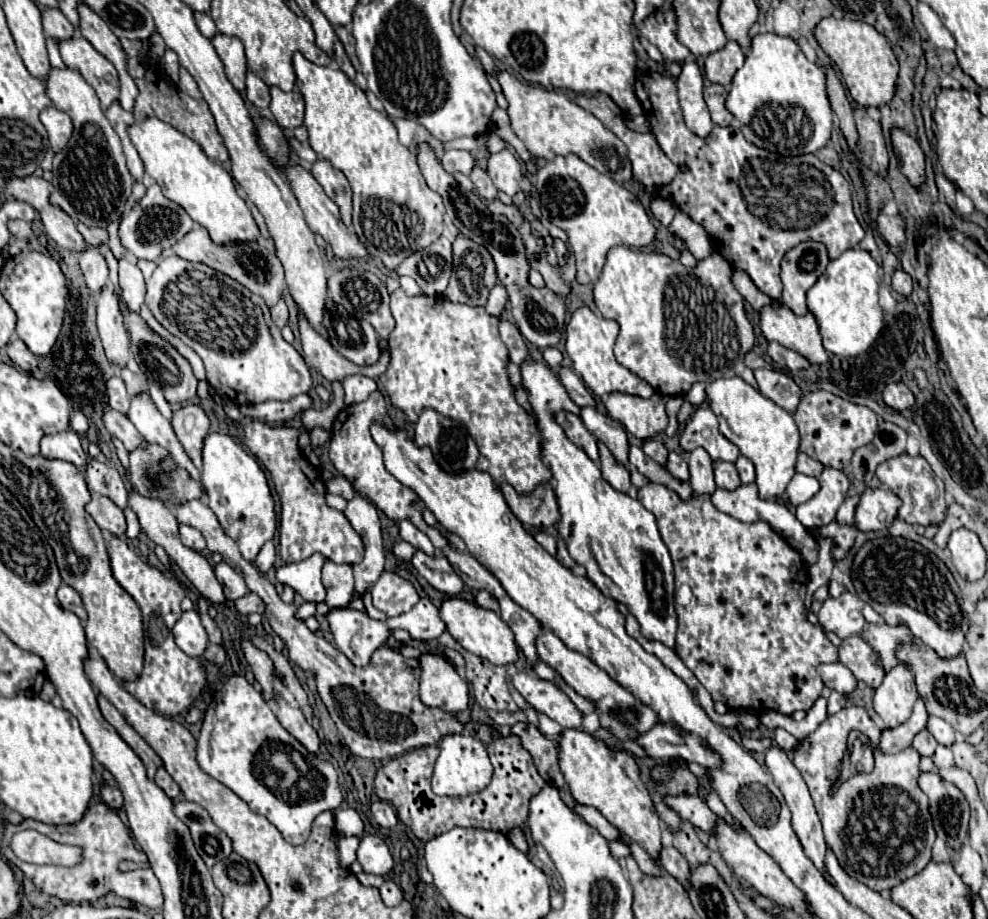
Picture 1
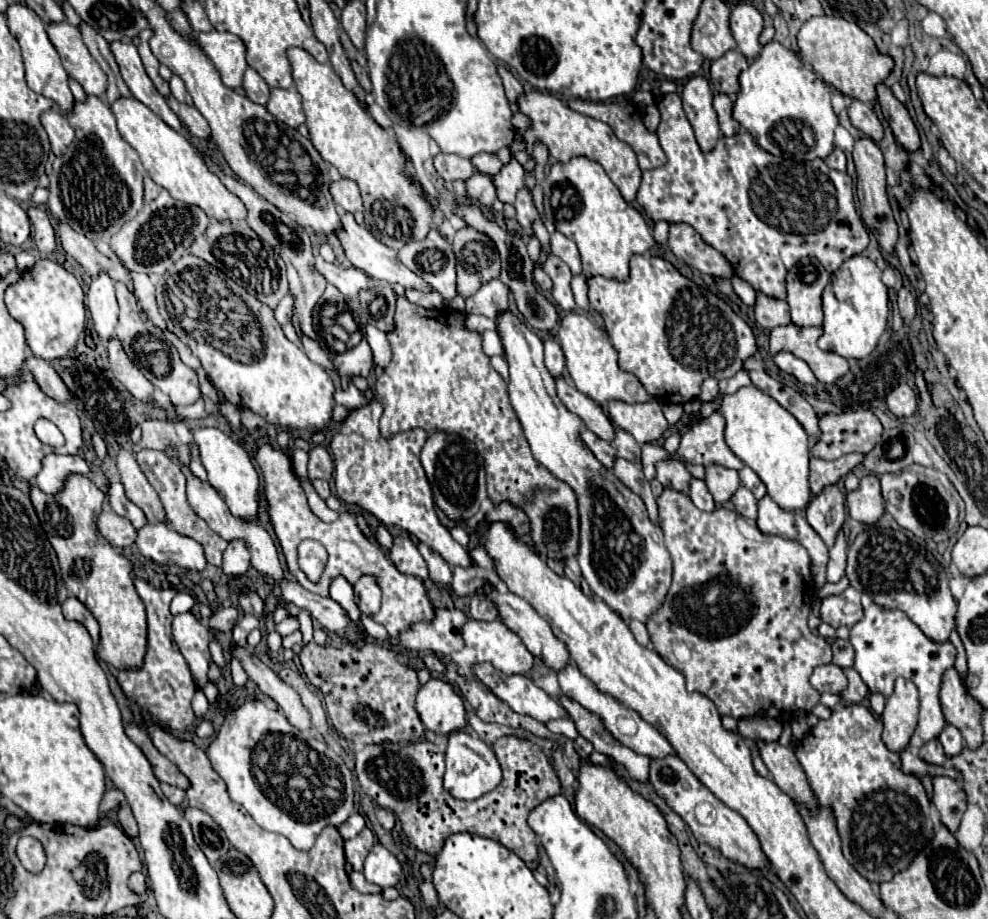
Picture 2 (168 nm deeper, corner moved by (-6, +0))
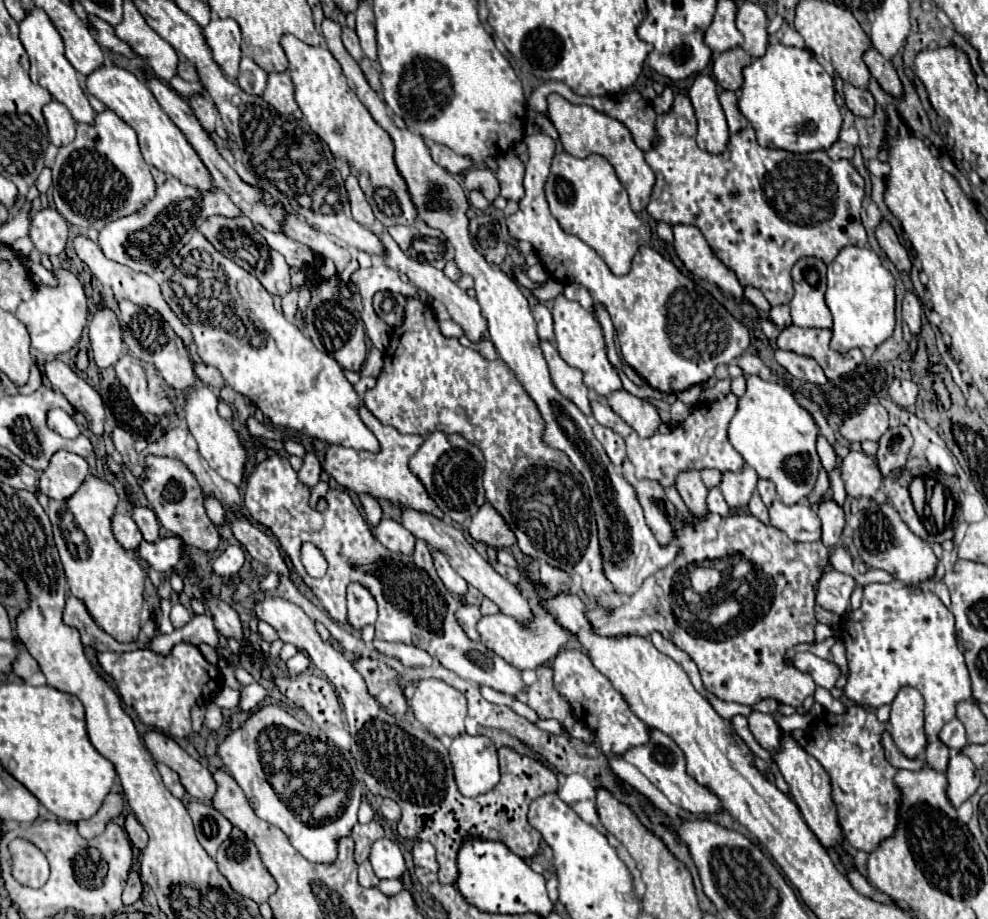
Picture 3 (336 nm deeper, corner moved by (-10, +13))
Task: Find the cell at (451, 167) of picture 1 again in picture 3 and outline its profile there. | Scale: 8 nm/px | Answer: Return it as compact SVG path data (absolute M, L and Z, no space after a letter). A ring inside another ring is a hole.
M434 144L430 148L432 152L432 158L438 166L446 168L450 174L462 174L464 170L468 170L470 166L474 166L474 162L470 158L464 158L460 154L456 154L454 150L450 150L448 146L442 146L442 144Z

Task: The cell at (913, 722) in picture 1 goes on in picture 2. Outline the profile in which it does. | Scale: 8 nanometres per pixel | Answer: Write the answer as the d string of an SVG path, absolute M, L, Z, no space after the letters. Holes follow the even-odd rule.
M876 603L864 609L864 617L850 629L848 641L854 647L852 669L860 673L870 693L880 692L885 697L889 697L898 677L912 681L918 688L920 700L918 727L910 739L910 747L918 749L928 741L936 739L946 727L946 719L940 707L940 685L946 669L954 667L956 647L950 641L936 643L930 637L926 637L922 629L914 625L900 609L886 609Z

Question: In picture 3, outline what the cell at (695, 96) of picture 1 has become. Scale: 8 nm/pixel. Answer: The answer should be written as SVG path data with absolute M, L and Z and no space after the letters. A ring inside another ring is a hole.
M700 74L694 78L688 96L698 118L698 146L712 154L724 152L728 142L728 126L724 110L718 102L716 82L708 74Z

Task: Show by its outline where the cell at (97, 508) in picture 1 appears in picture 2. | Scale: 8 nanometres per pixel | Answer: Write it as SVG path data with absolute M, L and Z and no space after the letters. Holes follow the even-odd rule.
M102 511L98 517L98 531L112 547L130 547L136 541L134 525L116 515L114 511Z

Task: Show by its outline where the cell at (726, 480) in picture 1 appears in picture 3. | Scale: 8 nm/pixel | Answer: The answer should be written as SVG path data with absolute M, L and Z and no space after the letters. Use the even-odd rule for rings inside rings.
M758 492L750 498L750 502L748 502L748 510L750 510L752 516L756 516L756 518L762 520L764 524L768 524L768 508L766 508L764 502L760 500L760 494L758 494Z

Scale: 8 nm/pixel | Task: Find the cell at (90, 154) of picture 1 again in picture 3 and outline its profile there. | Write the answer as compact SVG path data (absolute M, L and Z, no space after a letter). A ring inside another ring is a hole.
M108 108L104 112L98 112L92 124L76 126L76 138L68 146L62 146L58 150L56 162L52 166L52 178L54 178L54 184L52 184L54 204L56 204L58 212L70 224L78 226L82 232L88 228L102 230L108 222L136 212L138 208L142 208L144 204L148 204L154 198L154 190L156 190L150 168L140 154L136 132L122 118L118 118L116 112L112 112Z

